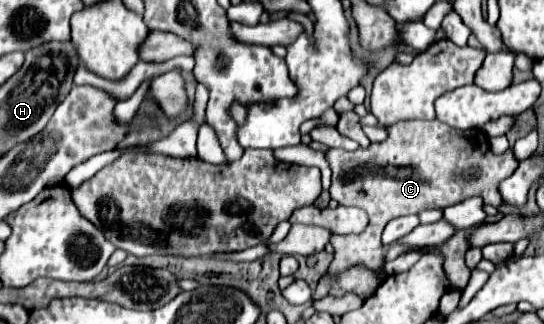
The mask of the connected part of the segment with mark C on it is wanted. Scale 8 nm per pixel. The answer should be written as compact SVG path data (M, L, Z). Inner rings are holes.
M408 120L388 126L388 134L388 140L370 144L368 148L358 148L354 152L326 152L326 160L332 168L330 196L342 206L364 208L370 222L364 234L332 236L330 244L334 248L334 260L314 290L320 292L320 298L330 292L330 276L338 276L358 264L368 266L370 270L382 266L380 234L390 220L404 214L416 214L422 208L452 206L472 196L482 196L484 204L500 208L504 200L498 196L496 182L512 176L518 168L518 160L510 148L498 156L490 152L488 138L486 134L482 136L482 130L462 132L436 120ZM468 166L480 166L484 174L480 174L480 178L472 178L472 182L456 182L456 178L450 176L456 174L456 170L468 170Z

